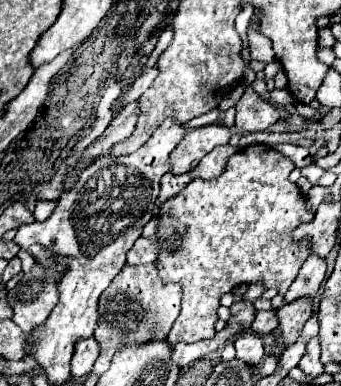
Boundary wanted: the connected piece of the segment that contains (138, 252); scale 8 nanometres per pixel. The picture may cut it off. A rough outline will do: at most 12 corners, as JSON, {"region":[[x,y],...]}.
{"region":[[137,238],[127,264],[149,264],[157,258],[157,238]]}

